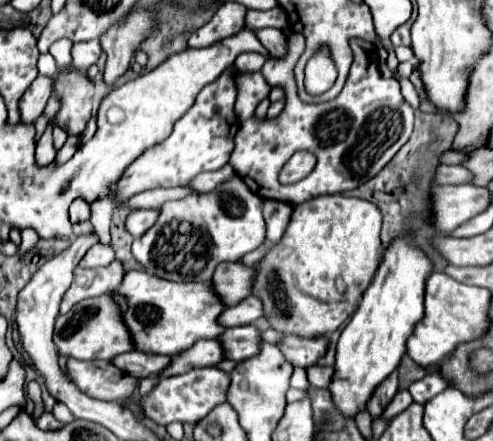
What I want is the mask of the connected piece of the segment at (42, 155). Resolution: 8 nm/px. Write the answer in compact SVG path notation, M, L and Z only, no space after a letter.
M51 125L45 127L45 133L37 141L37 163L47 165L47 157L55 157L57 149L53 147L53 135L51 135Z

